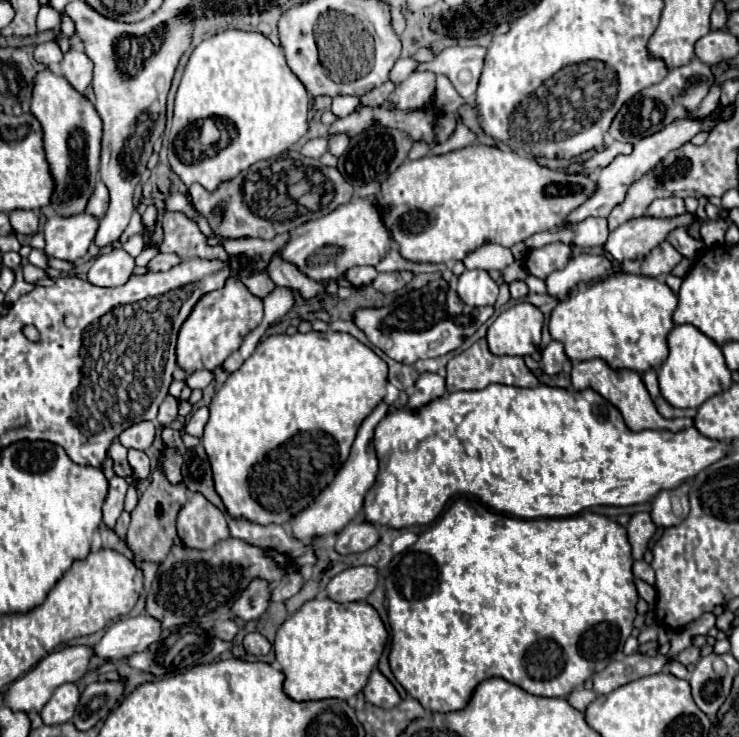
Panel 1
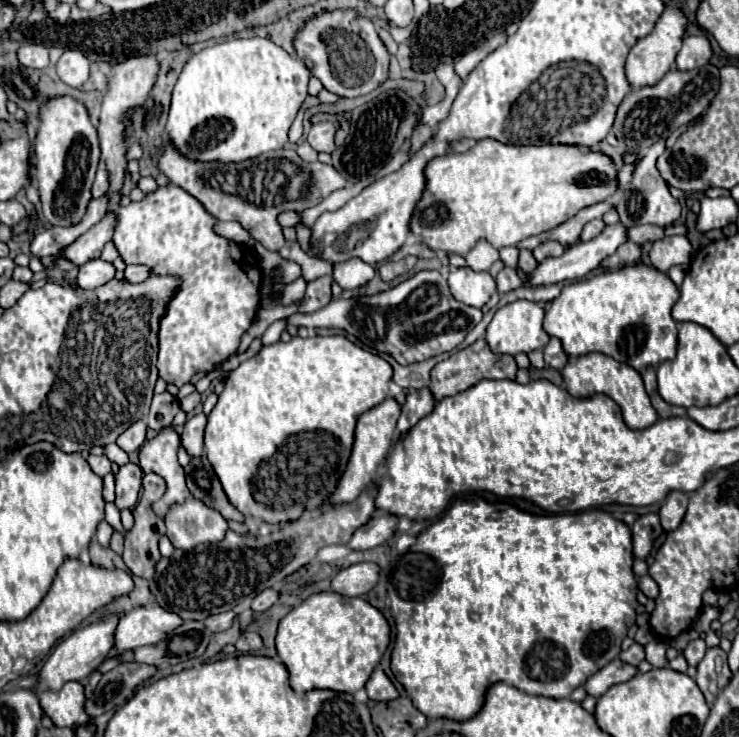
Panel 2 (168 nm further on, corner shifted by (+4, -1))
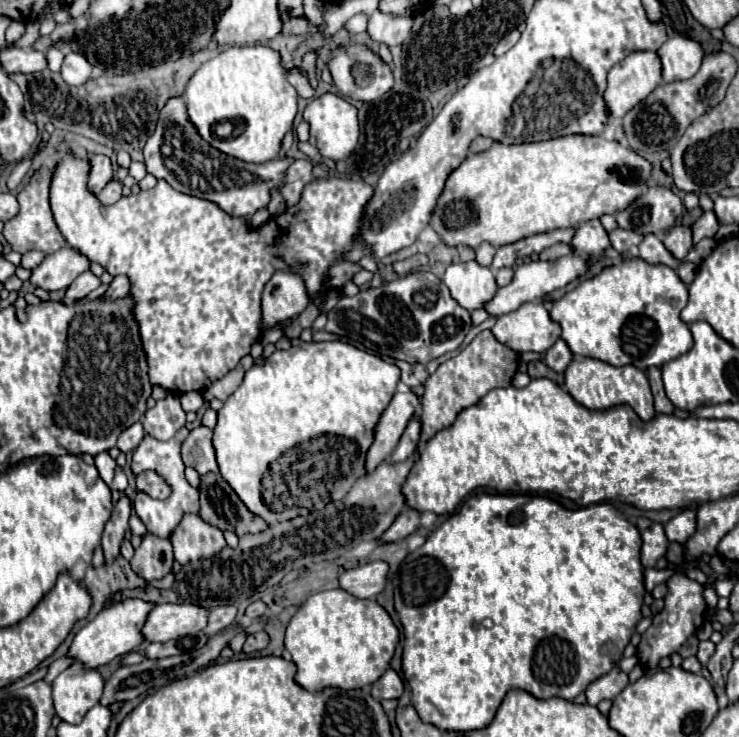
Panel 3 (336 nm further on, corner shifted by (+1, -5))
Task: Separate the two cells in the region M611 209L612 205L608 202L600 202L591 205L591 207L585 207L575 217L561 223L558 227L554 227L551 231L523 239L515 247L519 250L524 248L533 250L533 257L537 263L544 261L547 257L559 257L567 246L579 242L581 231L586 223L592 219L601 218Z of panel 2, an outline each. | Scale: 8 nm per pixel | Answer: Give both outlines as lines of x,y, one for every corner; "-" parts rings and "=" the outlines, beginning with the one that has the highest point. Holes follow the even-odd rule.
600,202
596,205
591,205
591,207
585,207
575,217
561,223
558,227
554,227
551,231
545,231
544,233
523,239
515,247
519,250
524,248
533,250
541,243
551,240
558,241
558,243
561,243
565,247
574,245
579,242
581,231
586,223
592,221
592,219
601,218
611,209
612,205
608,202
=
545,241
545,243
541,243
533,249
533,257
535,257
537,263
540,263
547,259
547,257
559,257
564,253
565,248
558,241

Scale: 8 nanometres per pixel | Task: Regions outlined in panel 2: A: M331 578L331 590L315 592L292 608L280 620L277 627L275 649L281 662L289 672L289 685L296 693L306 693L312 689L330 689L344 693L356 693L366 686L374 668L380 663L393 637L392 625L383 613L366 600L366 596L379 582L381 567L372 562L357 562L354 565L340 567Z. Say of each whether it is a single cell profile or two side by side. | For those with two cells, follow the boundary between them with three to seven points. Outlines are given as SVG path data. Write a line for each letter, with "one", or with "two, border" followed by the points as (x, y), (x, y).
A: two, border (331, 590), (345, 596), (362, 595), (365, 597)

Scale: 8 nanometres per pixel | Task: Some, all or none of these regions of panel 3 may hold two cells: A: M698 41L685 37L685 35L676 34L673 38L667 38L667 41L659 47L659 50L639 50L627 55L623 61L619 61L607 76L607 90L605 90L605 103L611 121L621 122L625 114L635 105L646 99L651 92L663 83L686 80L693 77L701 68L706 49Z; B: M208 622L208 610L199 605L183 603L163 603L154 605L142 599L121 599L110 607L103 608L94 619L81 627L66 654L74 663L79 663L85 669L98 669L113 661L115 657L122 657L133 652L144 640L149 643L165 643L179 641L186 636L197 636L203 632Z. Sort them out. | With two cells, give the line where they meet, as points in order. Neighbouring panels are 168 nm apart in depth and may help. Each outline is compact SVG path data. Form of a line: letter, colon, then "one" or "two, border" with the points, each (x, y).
A: two, border (657, 50), (656, 53), (661, 62), (662, 81)
B: two, border (154, 605), (146, 614), (145, 620), (139, 629), (144, 639)

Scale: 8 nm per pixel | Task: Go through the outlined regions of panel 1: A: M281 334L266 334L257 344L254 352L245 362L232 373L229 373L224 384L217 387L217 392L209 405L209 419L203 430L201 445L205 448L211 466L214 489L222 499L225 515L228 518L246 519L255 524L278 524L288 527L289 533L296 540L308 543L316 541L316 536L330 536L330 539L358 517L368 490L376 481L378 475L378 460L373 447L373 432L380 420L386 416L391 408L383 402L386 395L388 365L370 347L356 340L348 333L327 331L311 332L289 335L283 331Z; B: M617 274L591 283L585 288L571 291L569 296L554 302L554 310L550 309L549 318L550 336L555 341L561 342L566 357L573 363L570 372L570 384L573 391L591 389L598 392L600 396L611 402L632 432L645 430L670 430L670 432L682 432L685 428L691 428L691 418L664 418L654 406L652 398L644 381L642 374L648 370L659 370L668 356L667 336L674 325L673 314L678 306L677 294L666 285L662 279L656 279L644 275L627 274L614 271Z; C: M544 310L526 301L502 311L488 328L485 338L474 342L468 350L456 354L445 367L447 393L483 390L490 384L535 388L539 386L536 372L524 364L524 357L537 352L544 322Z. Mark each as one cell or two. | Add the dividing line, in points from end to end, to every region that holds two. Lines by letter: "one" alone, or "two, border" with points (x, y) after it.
A: two, border (381, 401), (361, 422), (348, 455), (334, 477), (307, 506), (287, 523), (288, 526)
B: two, border (573, 363), (575, 361), (600, 357), (614, 369), (632, 369), (641, 375)
C: two, border (485, 338), (488, 348), (494, 354), (519, 355), (523, 357)

